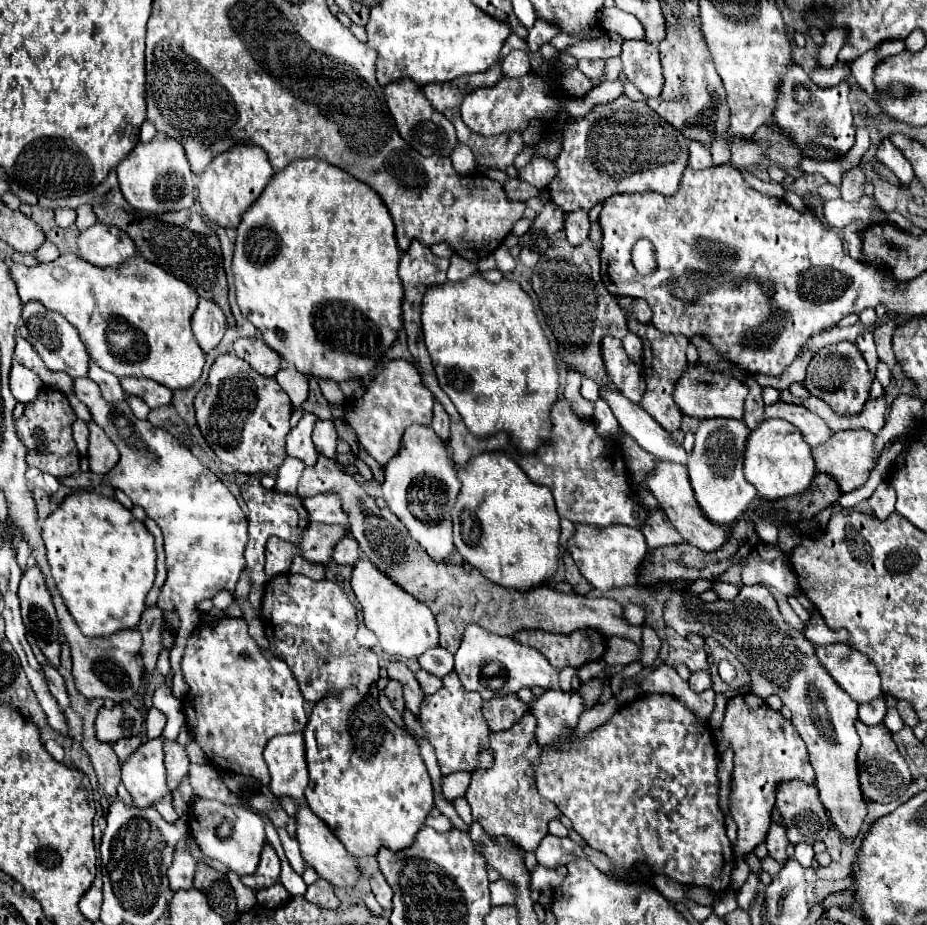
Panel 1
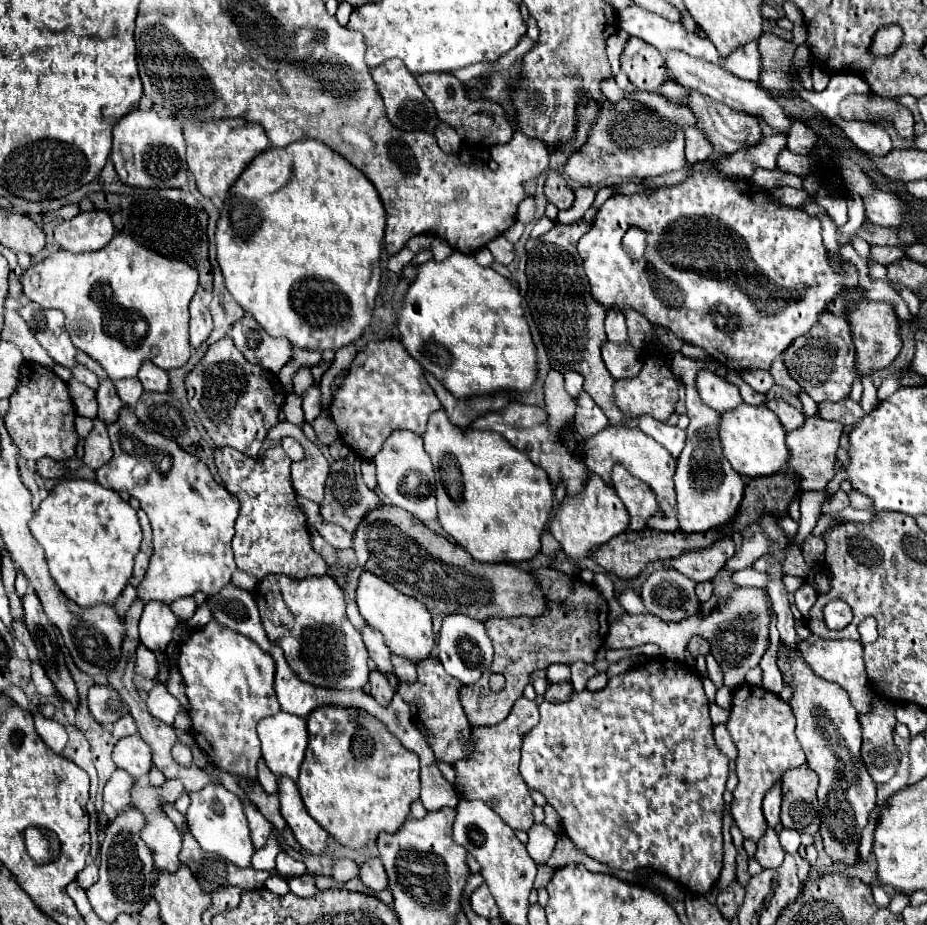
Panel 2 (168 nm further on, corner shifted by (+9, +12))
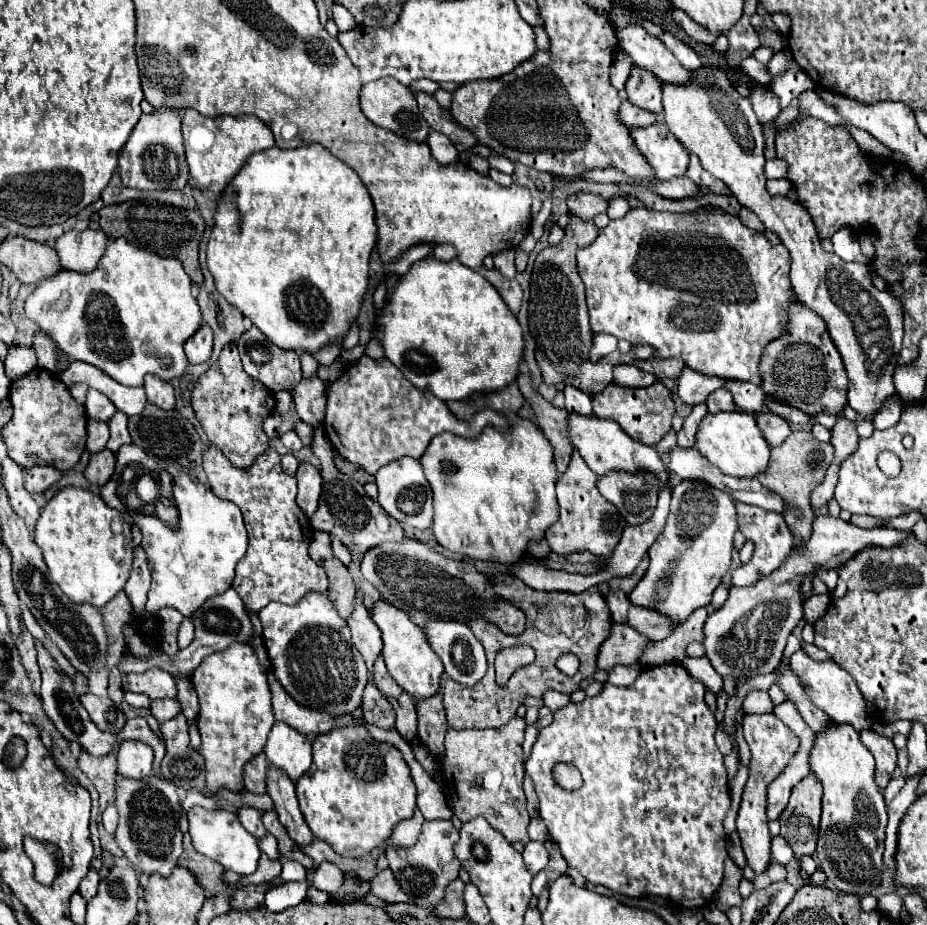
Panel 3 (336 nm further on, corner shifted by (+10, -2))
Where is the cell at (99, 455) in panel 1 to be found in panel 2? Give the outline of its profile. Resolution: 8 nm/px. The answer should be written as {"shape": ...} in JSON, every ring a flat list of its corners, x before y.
{"shape":[[95,419,95,427,89,433,89,437,85,439,83,463,87,467,91,467,93,471,97,471,107,461,111,461,111,457,113,457,113,451,111,451,111,441,109,441,109,435,107,435,107,427,105,427,103,421]]}

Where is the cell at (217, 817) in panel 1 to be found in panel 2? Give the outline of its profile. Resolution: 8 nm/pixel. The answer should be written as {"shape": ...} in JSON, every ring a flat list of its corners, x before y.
{"shape":[[207,785,197,793,189,793,189,797,191,797,191,805,187,809,187,825,191,835,199,841,201,849,209,853,217,853,239,867,249,867,255,849,249,837,249,825,243,813,241,799,229,793,225,787,221,789,221,785]]}

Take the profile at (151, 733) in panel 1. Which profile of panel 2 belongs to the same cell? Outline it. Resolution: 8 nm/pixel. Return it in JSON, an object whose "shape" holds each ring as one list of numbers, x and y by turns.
{"shape":[[155,683,153,689,149,691,149,699,147,699,147,707,149,707,149,713,167,723,167,725,173,725,173,719,175,715,183,709,181,703,167,691,167,687,163,683]]}

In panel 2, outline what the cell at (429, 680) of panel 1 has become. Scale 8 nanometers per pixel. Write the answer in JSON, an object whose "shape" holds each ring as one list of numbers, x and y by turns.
{"shape":[[393,655,391,657,391,663,393,663,393,673,399,681,405,681,405,683,411,683,417,679,417,665,407,661,405,657,399,657,399,655]]}

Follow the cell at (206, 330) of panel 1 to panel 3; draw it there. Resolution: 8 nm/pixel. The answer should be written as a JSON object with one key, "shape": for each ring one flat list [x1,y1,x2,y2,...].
{"shape":[[202,323,198,327,198,331,186,339,184,349,186,349,186,357,192,365,208,361,208,357,212,353,212,329,206,323]]}

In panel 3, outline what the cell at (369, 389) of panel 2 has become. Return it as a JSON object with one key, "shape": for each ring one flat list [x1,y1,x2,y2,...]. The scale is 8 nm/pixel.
{"shape":[[362,355,356,365,348,367,342,377,328,387,326,397,328,405,324,429,328,439,346,461,366,469,372,475,382,465,404,455,420,457,426,451,430,439,442,431,450,431,466,439,478,437,486,427,494,427,502,433,510,431,508,417,490,409,478,411,470,423,454,419,446,403,430,395,430,391,422,391,406,381,402,371,392,361,376,361,368,355]]}

